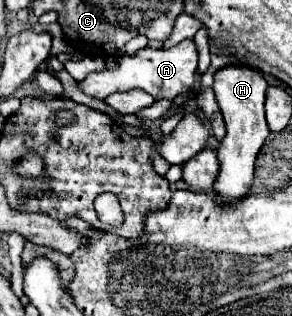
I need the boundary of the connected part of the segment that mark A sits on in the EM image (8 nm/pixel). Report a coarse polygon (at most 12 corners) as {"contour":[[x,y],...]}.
{"contour":[[197,46],[121,56],[117,70],[77,82],[83,94],[143,88],[155,100],[193,96]]}

